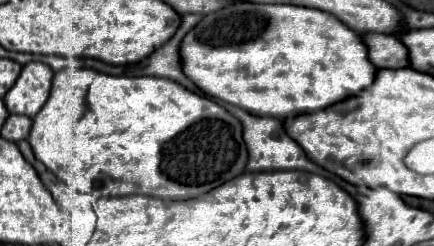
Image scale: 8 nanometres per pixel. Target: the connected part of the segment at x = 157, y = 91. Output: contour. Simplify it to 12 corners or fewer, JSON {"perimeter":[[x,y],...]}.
{"perimeter":[[54,74],[28,142],[96,196],[188,200],[242,126],[168,78]]}

